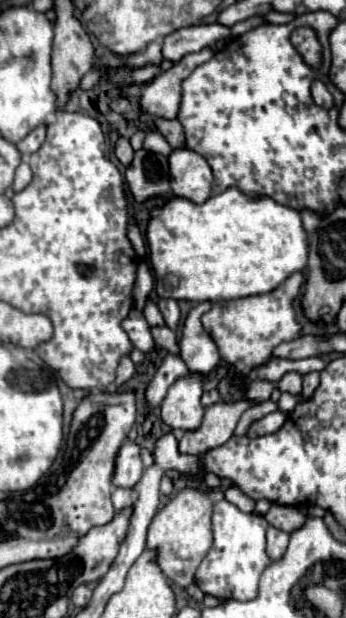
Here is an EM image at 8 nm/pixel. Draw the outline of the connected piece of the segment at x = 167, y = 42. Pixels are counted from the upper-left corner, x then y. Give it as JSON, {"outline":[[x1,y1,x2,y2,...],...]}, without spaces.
{"outline":[[219,23,183,27,163,39,163,57,169,61,179,61,187,53,213,47,213,43,229,37,229,27]]}

